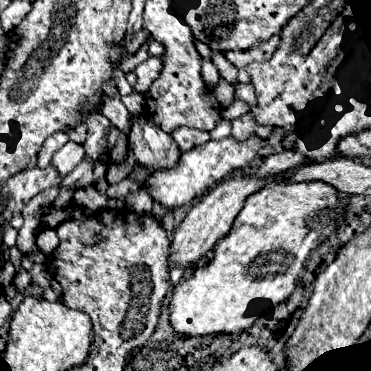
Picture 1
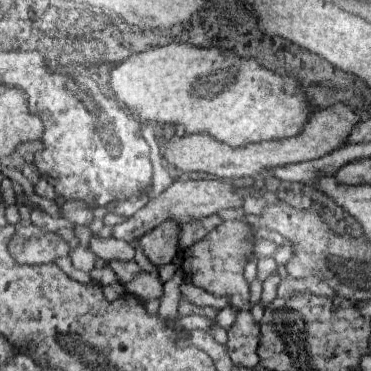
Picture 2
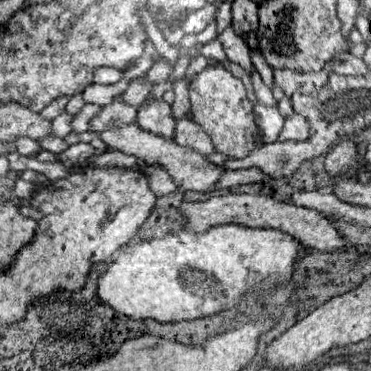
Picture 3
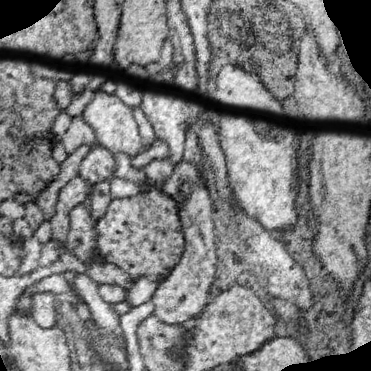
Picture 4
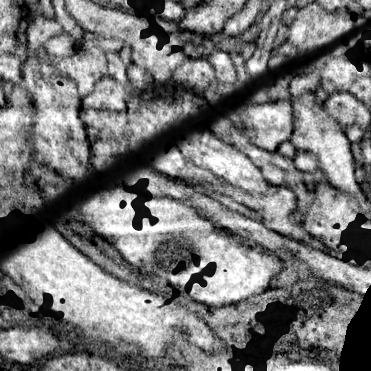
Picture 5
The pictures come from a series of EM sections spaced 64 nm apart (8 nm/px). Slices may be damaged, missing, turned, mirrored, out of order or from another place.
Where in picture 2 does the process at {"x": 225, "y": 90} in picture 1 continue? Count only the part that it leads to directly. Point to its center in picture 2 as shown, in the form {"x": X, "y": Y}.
{"x": 269, "y": 266}

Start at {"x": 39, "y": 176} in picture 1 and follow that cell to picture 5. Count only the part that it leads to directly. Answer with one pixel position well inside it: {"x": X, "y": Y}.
{"x": 345, "y": 108}

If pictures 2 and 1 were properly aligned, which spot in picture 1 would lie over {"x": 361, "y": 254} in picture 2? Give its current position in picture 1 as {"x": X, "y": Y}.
{"x": 319, "y": 53}

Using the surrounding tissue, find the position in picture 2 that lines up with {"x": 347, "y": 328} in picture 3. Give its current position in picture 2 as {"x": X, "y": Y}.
{"x": 354, "y": 32}

